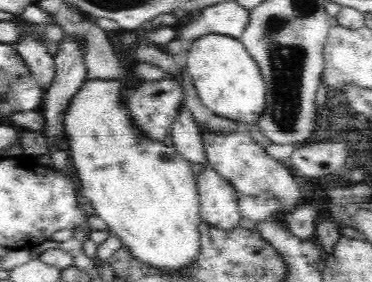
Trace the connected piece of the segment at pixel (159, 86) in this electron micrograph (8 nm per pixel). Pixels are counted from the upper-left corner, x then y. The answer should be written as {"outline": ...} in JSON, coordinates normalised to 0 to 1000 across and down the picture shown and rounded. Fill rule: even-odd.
{"outline":[[[438,277],[425,287],[382,287],[363,305],[341,316],[336,330],[347,404],[355,408],[355,433],[374,443],[398,489],[438,500],[444,482],[457,472],[465,429],[487,390],[492,369],[492,301],[476,277]]]}

